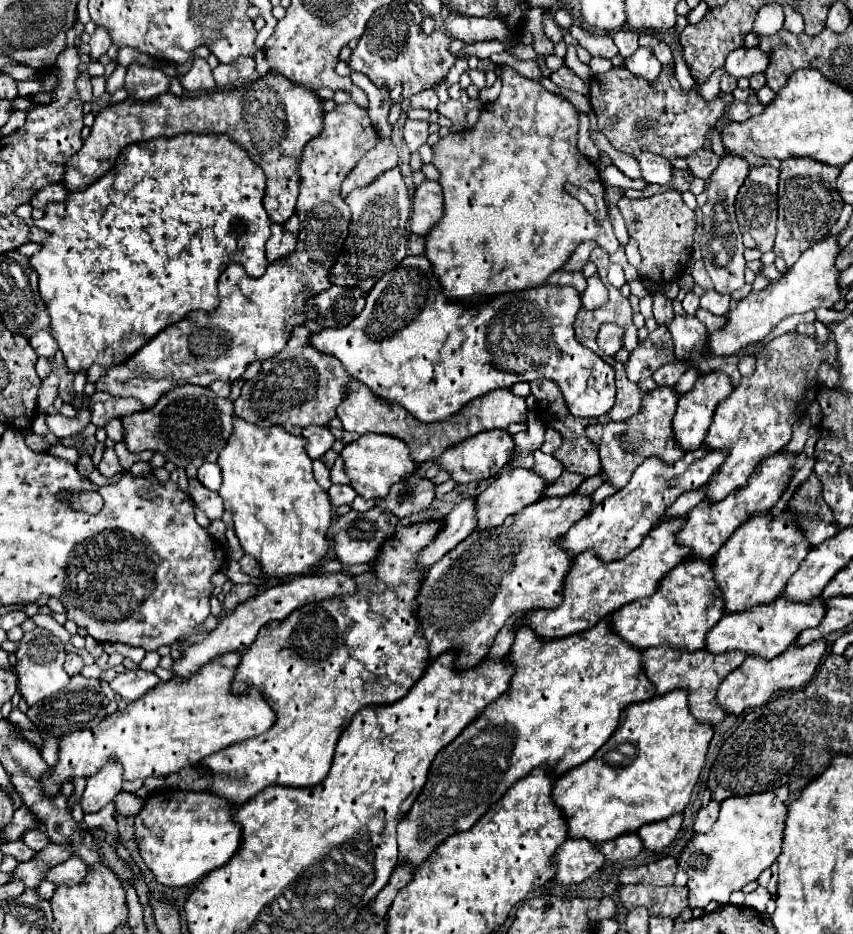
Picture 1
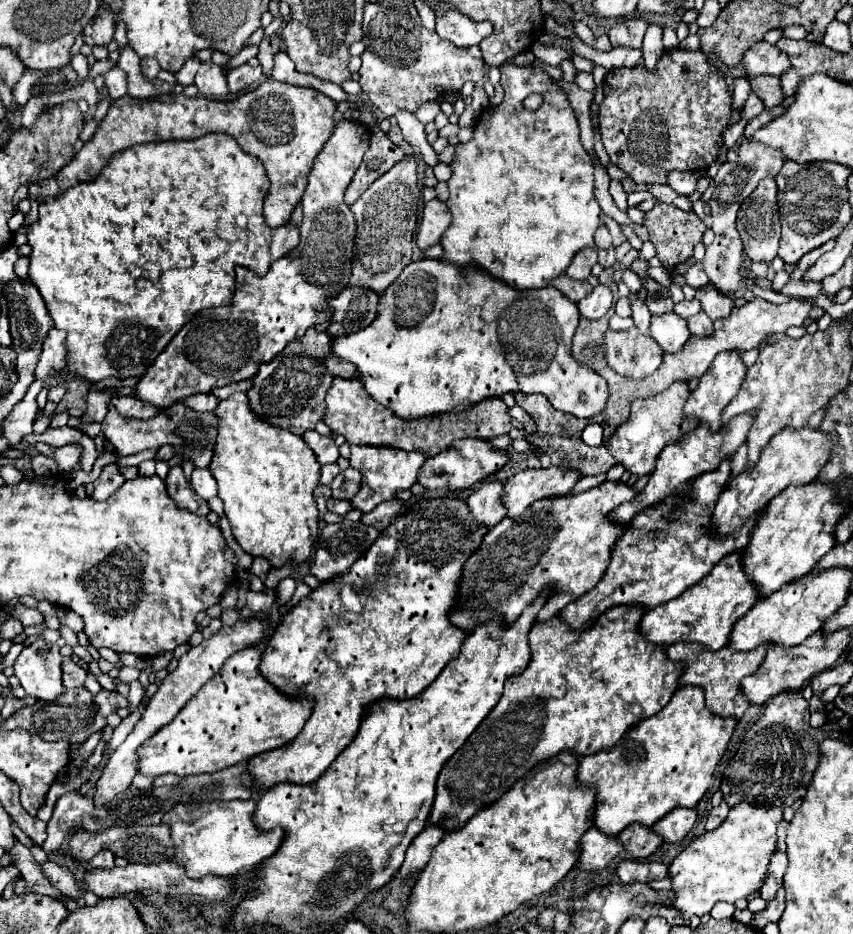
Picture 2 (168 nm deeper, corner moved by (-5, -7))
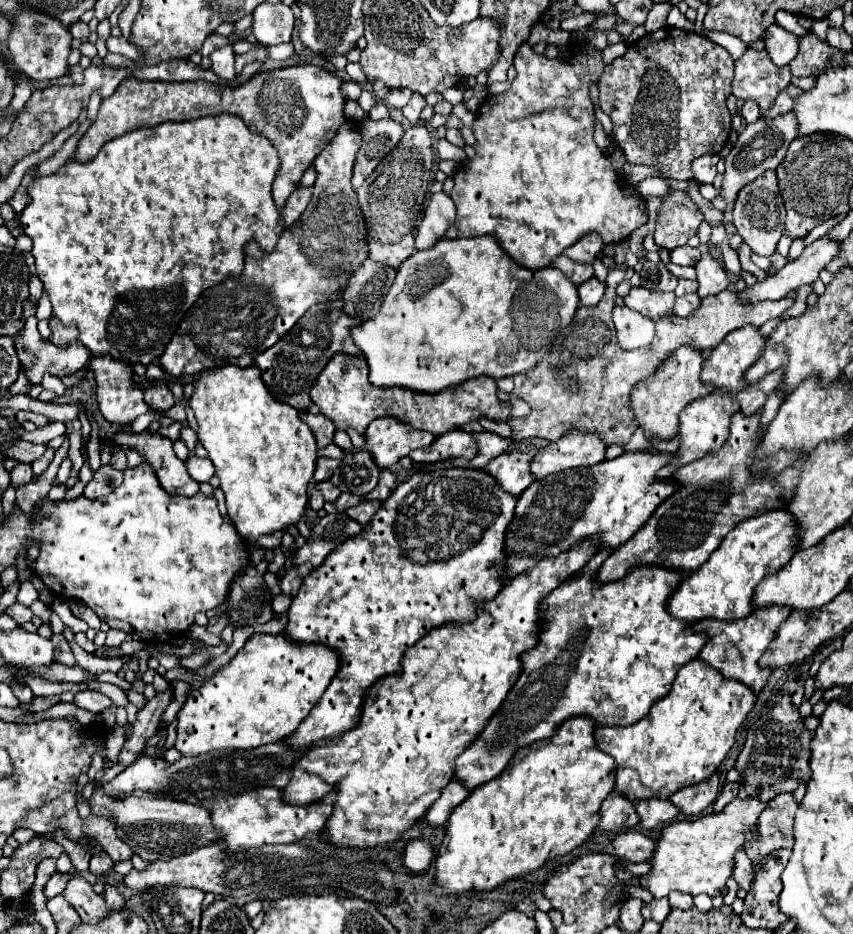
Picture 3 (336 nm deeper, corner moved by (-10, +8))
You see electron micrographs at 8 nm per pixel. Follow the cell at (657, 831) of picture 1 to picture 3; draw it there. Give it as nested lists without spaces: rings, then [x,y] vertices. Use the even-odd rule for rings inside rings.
[[[715,772],[709,780],[677,790],[671,800],[685,816],[699,816],[719,794],[719,774]]]

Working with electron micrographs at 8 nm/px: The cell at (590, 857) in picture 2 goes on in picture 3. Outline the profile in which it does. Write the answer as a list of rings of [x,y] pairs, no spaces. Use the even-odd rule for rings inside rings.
[[[611,792],[603,806],[601,806],[601,824],[599,828],[603,832],[625,832],[639,824],[639,816],[635,810],[635,804],[631,800],[625,800],[619,792]]]

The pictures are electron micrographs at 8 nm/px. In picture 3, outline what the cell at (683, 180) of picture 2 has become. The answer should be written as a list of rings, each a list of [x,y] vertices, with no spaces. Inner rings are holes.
[[[707,154],[707,156],[701,156],[701,158],[693,160],[695,180],[699,180],[701,184],[713,184],[713,180],[717,176],[717,168],[715,168],[717,160],[719,160],[717,154]]]

